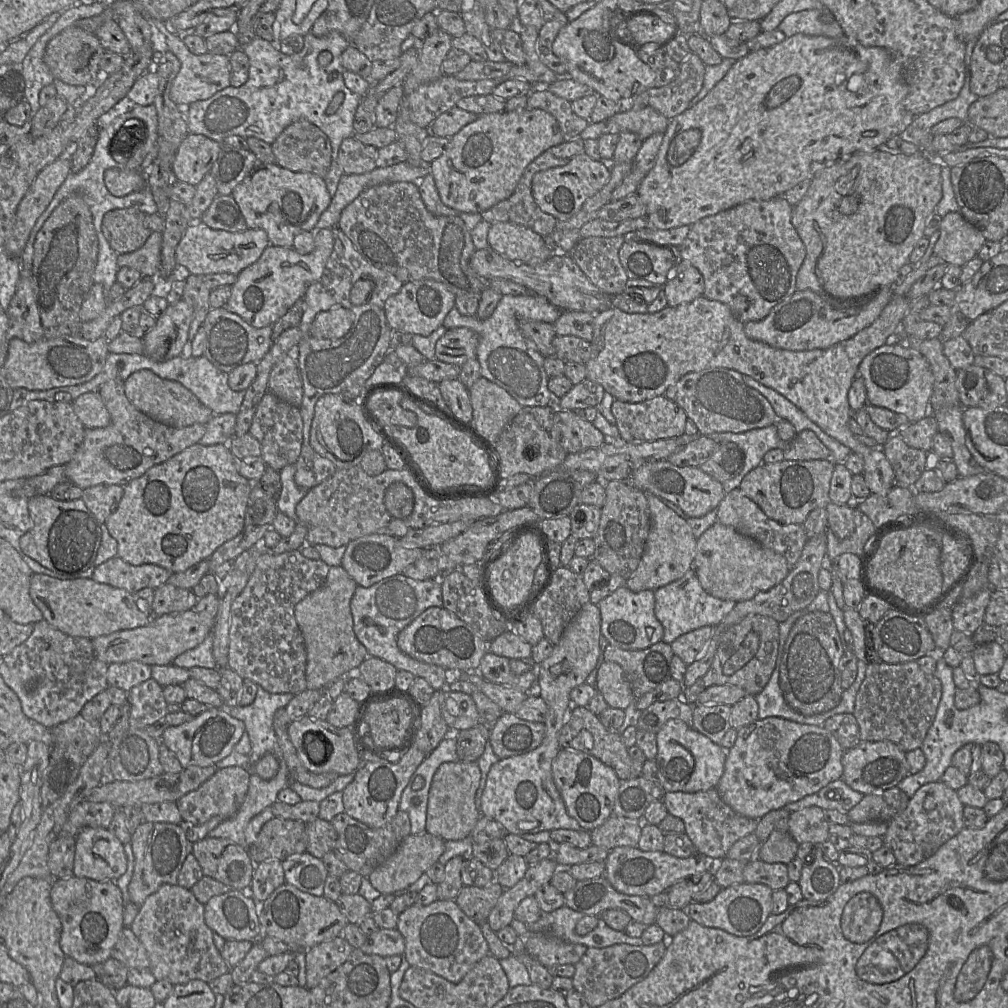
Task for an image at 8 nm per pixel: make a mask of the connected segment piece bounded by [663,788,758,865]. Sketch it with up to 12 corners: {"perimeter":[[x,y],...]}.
{"perimeter":[[716,788],[666,792],[669,814],[684,822],[711,865],[758,820],[724,803]]}

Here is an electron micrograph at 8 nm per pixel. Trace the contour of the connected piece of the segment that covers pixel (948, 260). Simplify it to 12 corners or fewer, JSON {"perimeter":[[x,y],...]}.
{"perimeter":[[959,212],[942,217],[933,254],[963,267],[986,242]]}

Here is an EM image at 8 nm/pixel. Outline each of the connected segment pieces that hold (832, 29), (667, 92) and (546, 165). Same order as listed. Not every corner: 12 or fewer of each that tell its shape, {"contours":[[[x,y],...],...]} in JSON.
{"contours":[[[825,7],[791,13],[777,29],[829,38],[844,35]],[[695,53],[675,80],[634,96],[630,108],[651,107],[668,118],[683,113],[704,83]],[[543,152],[524,170],[513,194],[481,213],[490,224],[526,226],[542,237],[557,219],[532,195],[536,173],[570,159]]]}

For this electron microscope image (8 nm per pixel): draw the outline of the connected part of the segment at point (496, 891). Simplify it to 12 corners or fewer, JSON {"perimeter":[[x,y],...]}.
{"perimeter":[[463,886],[455,902],[479,925],[487,921],[504,888]]}

